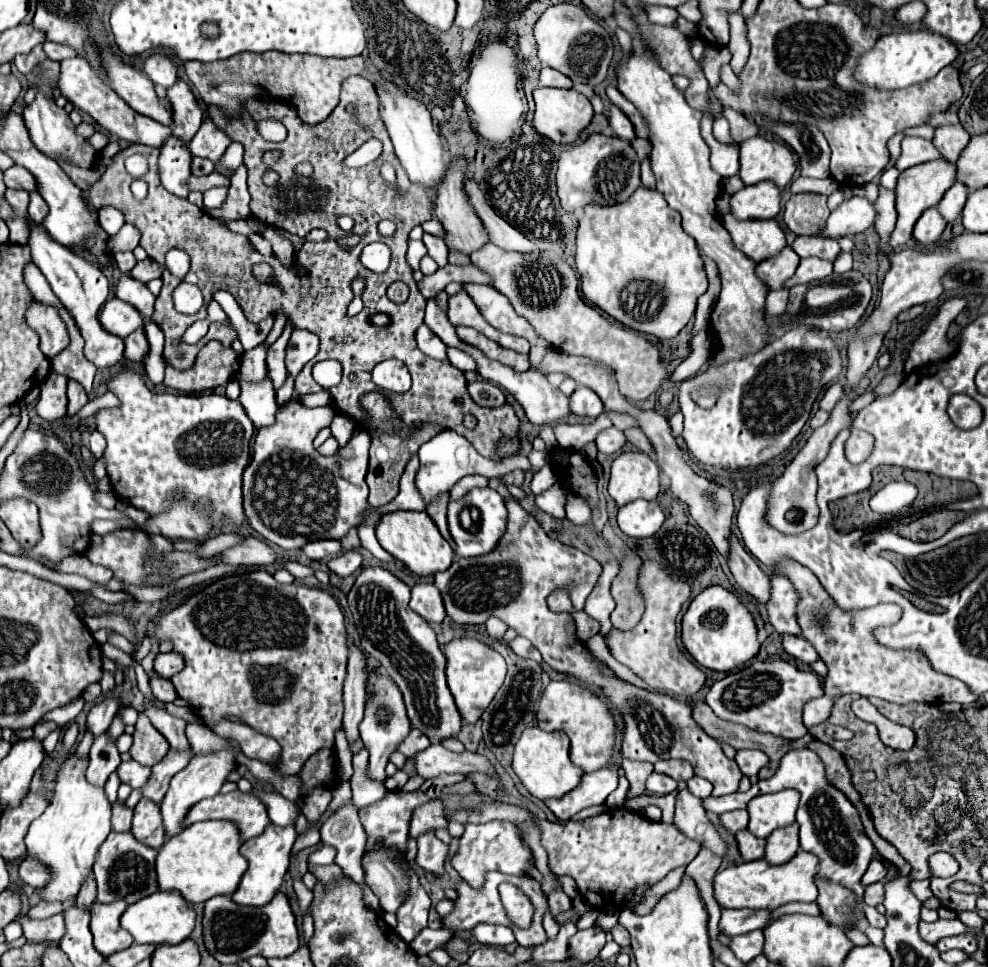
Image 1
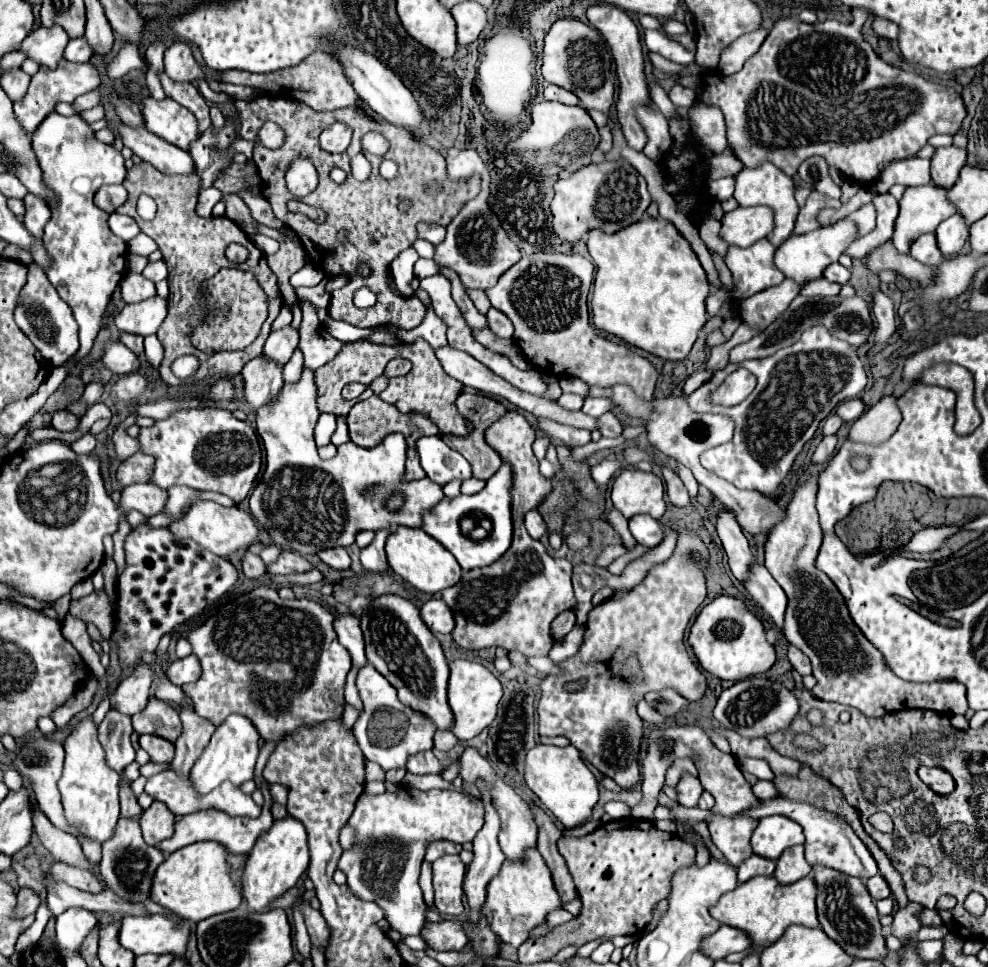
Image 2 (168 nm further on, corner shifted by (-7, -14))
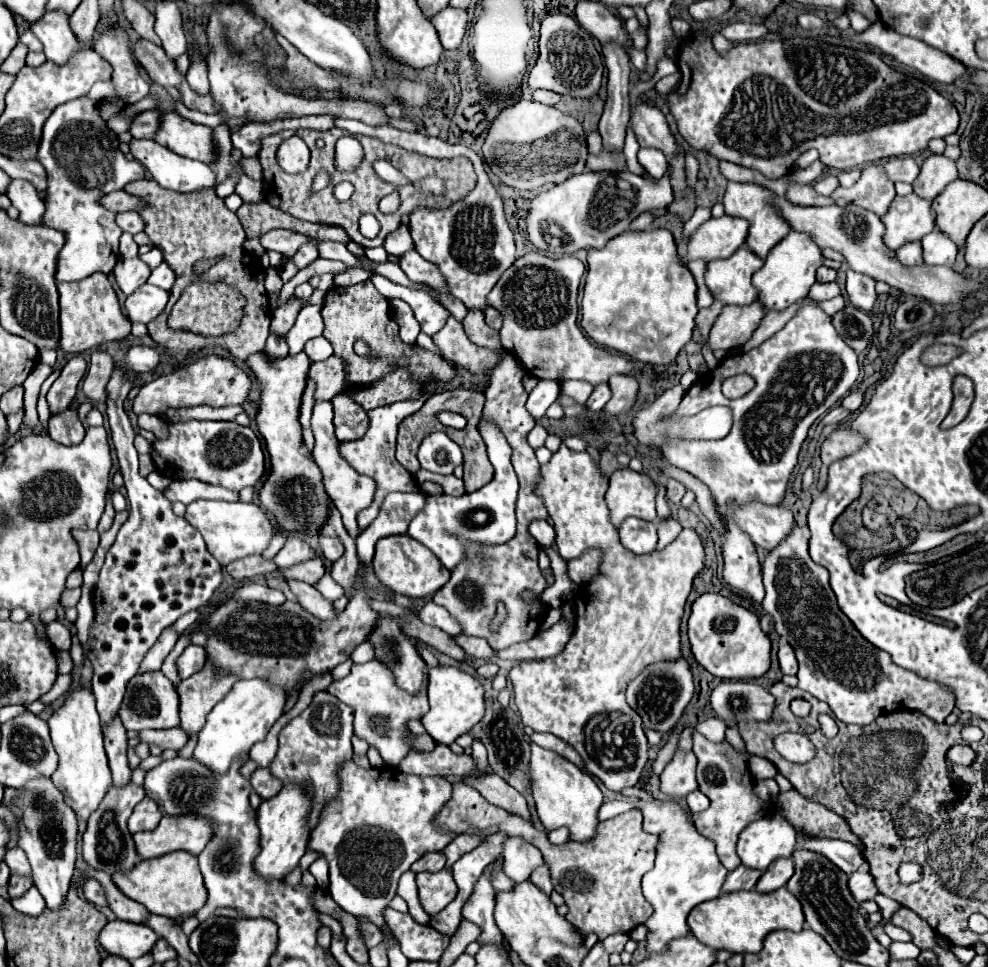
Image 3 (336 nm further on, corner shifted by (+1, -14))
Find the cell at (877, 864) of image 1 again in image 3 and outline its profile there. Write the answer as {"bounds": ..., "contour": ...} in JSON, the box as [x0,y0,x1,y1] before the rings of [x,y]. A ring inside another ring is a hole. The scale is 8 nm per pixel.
{"bounds":[850,870,878,902],"contour":[[[856,870],[852,876],[850,876],[850,892],[852,896],[858,900],[858,902],[866,902],[866,900],[874,900],[874,896],[878,894],[878,888],[872,880],[872,874],[870,872],[862,872],[862,870]]]}

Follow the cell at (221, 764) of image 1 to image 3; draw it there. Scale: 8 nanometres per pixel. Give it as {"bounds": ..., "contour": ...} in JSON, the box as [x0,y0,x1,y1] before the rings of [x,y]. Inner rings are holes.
{"bounds":[194,678,286,776],"contour":[[[260,678],[238,680],[224,700],[220,700],[208,714],[208,720],[198,734],[194,760],[200,760],[200,764],[204,764],[208,770],[222,776],[232,766],[232,760],[246,756],[256,742],[266,738],[268,730],[282,716],[284,706],[286,696],[282,688],[274,688]]]}

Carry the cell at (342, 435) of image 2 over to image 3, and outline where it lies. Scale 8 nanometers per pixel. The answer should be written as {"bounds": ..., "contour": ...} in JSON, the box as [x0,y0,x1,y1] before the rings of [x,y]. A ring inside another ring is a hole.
{"bounds":[312,402,376,538],"contour":[[[316,402],[314,404],[314,412],[312,412],[312,432],[316,438],[316,446],[312,450],[312,456],[316,460],[316,464],[320,466],[322,474],[324,474],[324,486],[328,490],[328,494],[332,496],[334,506],[340,510],[342,514],[342,522],[348,530],[348,534],[352,538],[356,538],[360,534],[360,528],[356,524],[356,514],[364,508],[368,508],[374,500],[374,492],[376,492],[376,482],[372,478],[354,472],[354,468],[350,468],[344,458],[338,454],[338,440],[332,428],[332,404],[330,402]]]}

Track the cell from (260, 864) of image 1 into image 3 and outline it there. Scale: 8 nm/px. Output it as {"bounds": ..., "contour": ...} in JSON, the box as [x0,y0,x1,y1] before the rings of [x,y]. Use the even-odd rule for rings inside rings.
{"bounds":[254,786,310,880],"contour":[[[284,786],[280,794],[264,800],[258,808],[258,828],[260,828],[260,852],[254,860],[254,870],[264,880],[284,880],[294,868],[298,868],[300,858],[308,850],[308,830],[304,828],[304,818],[310,812],[308,792],[300,786]]]}

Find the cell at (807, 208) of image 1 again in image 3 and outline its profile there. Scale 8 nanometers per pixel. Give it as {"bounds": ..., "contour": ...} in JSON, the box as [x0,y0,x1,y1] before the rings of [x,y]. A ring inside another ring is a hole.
{"bounds":[812,176,838,196],"contour":[[[824,176],[822,180],[814,182],[812,186],[814,186],[814,190],[816,190],[818,194],[822,194],[822,196],[830,196],[830,194],[838,188],[838,178],[836,178],[836,176]]]}

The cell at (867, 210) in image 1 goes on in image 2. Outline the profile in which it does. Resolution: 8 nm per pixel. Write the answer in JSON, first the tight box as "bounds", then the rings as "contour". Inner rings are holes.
{"bounds":[774,220,856,286],"contour":[[[838,220],[830,226],[822,226],[814,232],[806,232],[806,234],[792,234],[788,240],[784,240],[784,244],[778,246],[776,256],[774,256],[774,264],[776,268],[784,274],[784,278],[794,280],[798,286],[804,286],[810,280],[818,280],[822,278],[822,272],[826,270],[826,266],[838,262],[840,254],[846,252],[846,246],[852,240],[852,232],[856,228],[852,228],[852,224],[848,224],[848,220]]]}

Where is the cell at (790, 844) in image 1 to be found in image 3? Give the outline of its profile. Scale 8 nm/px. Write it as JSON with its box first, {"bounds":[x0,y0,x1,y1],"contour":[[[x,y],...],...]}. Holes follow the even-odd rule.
{"bounds":[756,858,794,892],"contour":[[[784,858],[784,860],[774,860],[768,866],[768,872],[762,874],[762,878],[756,884],[758,892],[774,892],[782,886],[786,886],[786,882],[792,878],[794,872],[794,860],[792,858]]]}

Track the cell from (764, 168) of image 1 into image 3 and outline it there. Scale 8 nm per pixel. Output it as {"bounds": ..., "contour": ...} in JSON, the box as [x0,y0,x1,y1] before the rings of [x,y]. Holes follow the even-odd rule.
{"bounds":[722,182,790,258],"contour":[[[728,182],[726,194],[724,194],[724,200],[722,200],[724,202],[724,210],[726,210],[728,216],[738,216],[738,218],[744,218],[744,220],[750,222],[746,244],[760,258],[766,258],[770,248],[774,244],[778,244],[790,232],[788,222],[780,216],[780,212],[776,212],[776,208],[772,208],[772,198],[776,198],[776,194],[772,190],[768,190],[768,188],[764,188],[764,186]]]}

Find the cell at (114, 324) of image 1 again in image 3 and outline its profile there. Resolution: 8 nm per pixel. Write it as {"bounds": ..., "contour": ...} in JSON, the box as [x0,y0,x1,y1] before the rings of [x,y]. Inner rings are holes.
{"bounds":[124,284,168,324],"contour":[[[144,284],[140,290],[136,290],[132,296],[126,298],[124,308],[126,308],[126,316],[132,324],[134,322],[148,324],[166,308],[166,304],[168,304],[166,290],[152,286],[152,284]]]}

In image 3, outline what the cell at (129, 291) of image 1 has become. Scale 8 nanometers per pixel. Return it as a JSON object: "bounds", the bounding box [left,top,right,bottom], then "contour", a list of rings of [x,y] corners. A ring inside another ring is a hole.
{"bounds":[114,258,150,296],"contour":[[[132,258],[132,260],[118,260],[116,268],[114,268],[114,278],[118,282],[118,288],[130,296],[134,290],[138,290],[150,276],[150,268],[140,260],[140,258]]]}

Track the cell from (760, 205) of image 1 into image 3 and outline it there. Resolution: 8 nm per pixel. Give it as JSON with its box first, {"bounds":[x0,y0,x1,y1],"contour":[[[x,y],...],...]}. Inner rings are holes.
{"bounds":[686,218,748,262],"contour":[[[710,218],[690,238],[686,248],[686,260],[702,258],[706,262],[718,258],[730,258],[748,236],[748,222],[744,218]]]}

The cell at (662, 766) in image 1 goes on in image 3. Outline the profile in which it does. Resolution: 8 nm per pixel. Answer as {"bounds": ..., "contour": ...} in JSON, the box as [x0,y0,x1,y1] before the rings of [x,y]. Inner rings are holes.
{"bounds":[676,728,694,752],"contour":[[[686,728],[686,730],[682,730],[676,750],[680,750],[680,752],[690,752],[690,750],[692,750],[692,732],[694,732],[694,728]]]}

